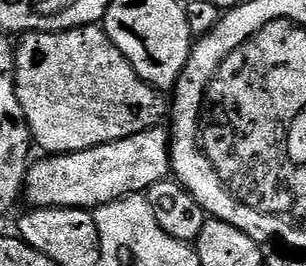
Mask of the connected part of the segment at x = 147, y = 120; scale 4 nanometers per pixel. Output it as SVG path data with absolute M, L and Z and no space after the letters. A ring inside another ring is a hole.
M89 26L87 28L71 28L65 32L26 32L19 37L16 49L16 93L18 102L22 102L22 114L26 118L28 128L32 132L32 139L37 149L41 148L44 154L63 154L65 152L77 152L78 150L90 150L94 146L102 146L110 142L118 142L122 138L130 138L134 134L142 134L142 130L159 128L165 123L166 113L169 111L170 104L166 99L163 100L161 93L150 87L146 81L126 62L126 58L110 42L108 35L104 33L103 27Z

